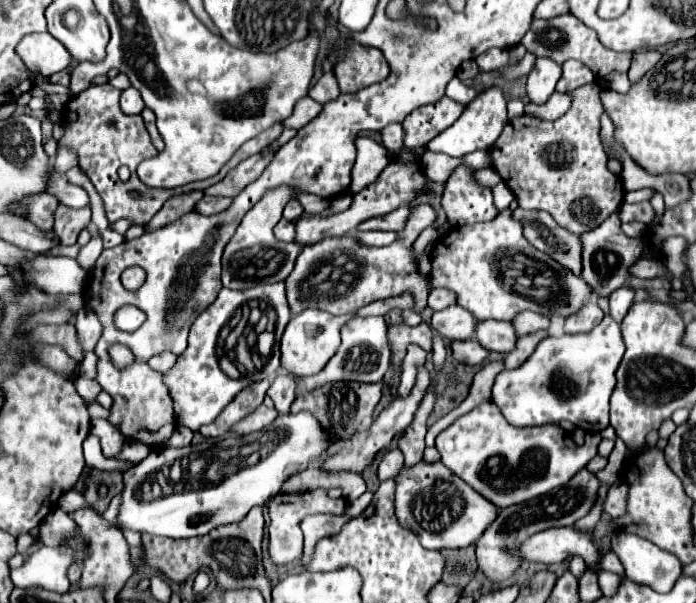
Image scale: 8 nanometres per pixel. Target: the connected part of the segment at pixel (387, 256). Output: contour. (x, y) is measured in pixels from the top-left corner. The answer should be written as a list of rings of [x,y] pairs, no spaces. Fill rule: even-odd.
[[[419,204],[411,208],[411,220],[407,220],[405,228],[397,232],[397,240],[389,246],[363,246],[351,236],[327,238],[317,244],[305,246],[297,256],[293,272],[287,276],[287,300],[293,314],[299,314],[307,308],[319,308],[329,314],[347,314],[355,312],[357,308],[371,304],[375,300],[385,300],[401,294],[415,296],[415,312],[421,314],[427,306],[427,276],[419,270],[413,242],[417,236],[431,224],[435,224],[437,214],[429,204]],[[349,256],[357,262],[357,272],[349,274]]]

